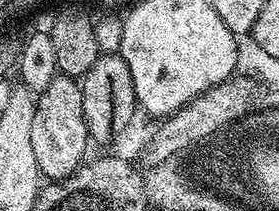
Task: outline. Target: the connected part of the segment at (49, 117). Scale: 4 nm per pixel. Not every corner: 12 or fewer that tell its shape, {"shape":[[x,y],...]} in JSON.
{"shape":[[58,75],[39,94],[42,178],[72,178],[91,145],[83,91]]}

